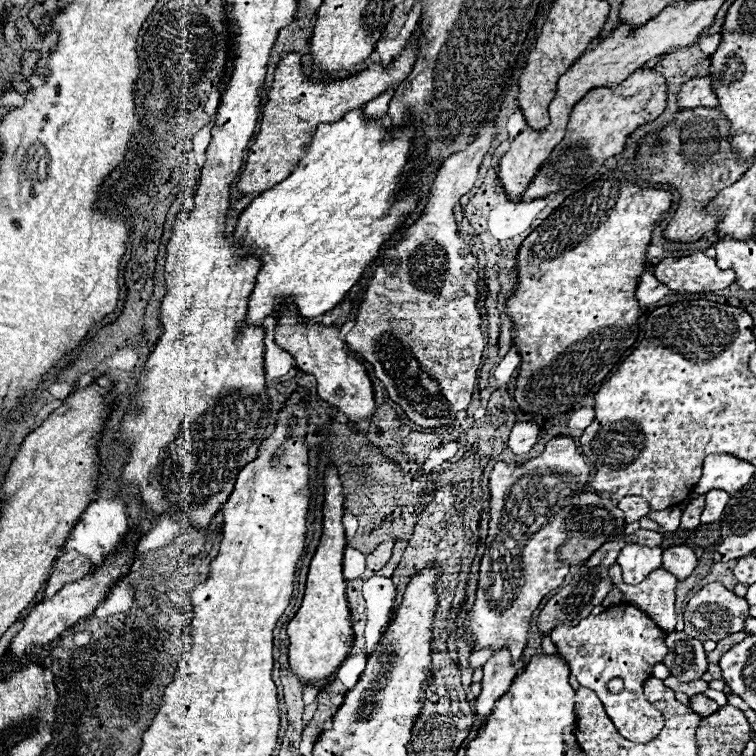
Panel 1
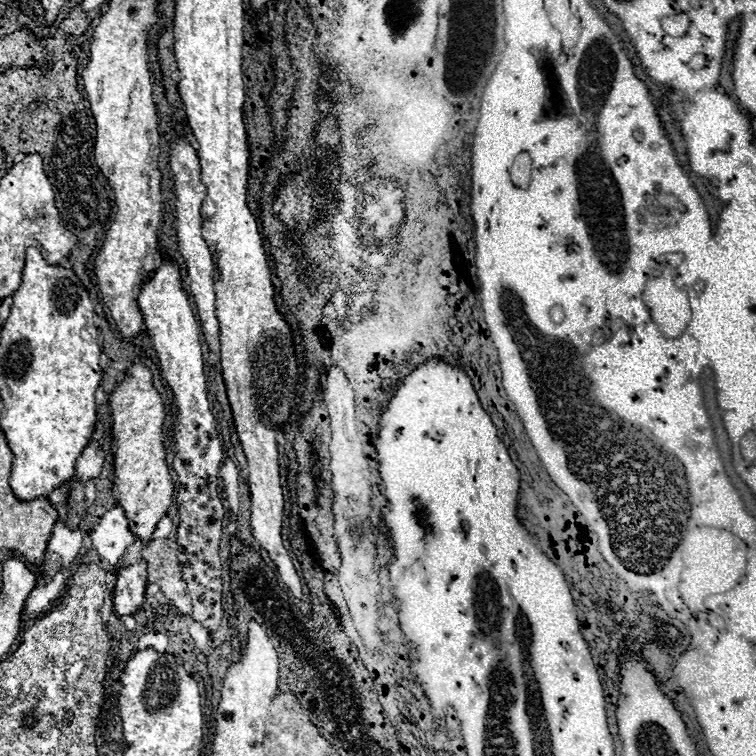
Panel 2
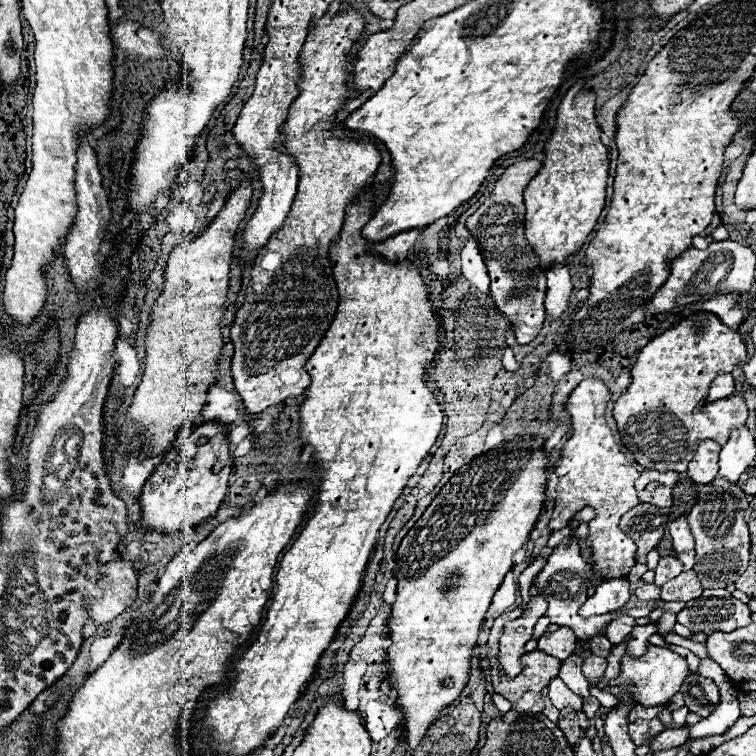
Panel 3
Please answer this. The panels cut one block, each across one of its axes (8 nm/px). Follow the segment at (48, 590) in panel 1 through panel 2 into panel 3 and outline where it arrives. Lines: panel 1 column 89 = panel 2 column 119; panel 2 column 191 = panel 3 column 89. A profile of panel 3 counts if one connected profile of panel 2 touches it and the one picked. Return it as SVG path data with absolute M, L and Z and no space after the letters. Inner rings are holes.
M116 558L100 566L98 572L100 580L96 586L102 588L104 594L92 598L86 610L94 622L108 624L136 600L136 570L124 558Z

